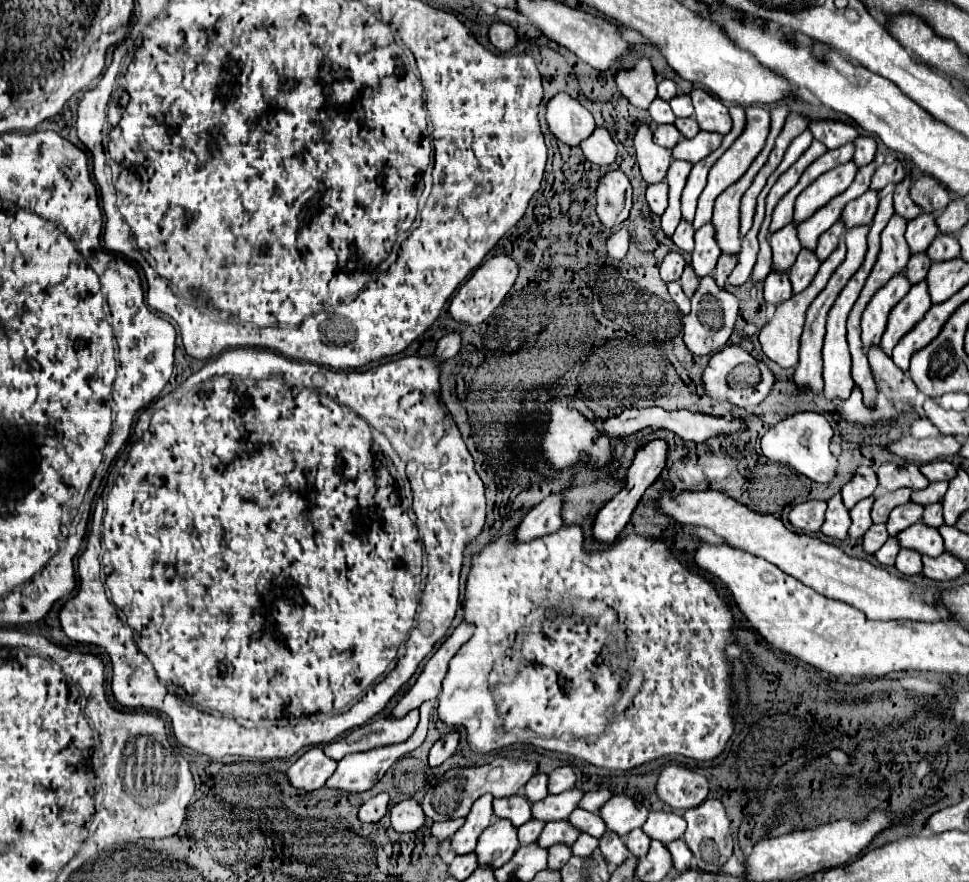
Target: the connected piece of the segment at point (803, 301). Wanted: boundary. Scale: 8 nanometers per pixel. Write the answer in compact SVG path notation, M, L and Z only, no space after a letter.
M844 239L838 243L838 247L834 249L834 253L820 265L814 281L810 283L808 289L804 289L802 293L798 295L792 295L790 301L784 301L780 307L776 307L776 313L774 313L774 319L760 331L760 343L762 343L762 351L766 353L768 359L772 359L774 363L778 363L780 367L784 369L790 369L790 367L796 367L798 363L798 347L800 347L800 335L802 335L802 327L804 327L804 319L806 319L806 311L810 307L810 303L816 299L816 295L826 287L830 275L836 271L836 267L844 261L844 255L846 255L846 245L844 245Z

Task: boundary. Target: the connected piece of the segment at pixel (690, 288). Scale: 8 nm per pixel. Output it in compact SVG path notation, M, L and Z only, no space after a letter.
M686 265L686 269L684 269L682 279L680 279L680 285L682 285L682 291L686 293L686 297L692 297L694 291L698 289L698 277L696 277L696 273L690 269L690 265Z

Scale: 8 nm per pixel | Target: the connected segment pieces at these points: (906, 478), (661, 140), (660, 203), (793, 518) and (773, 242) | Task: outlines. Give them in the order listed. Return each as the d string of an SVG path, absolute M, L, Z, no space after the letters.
M884 463L878 467L878 481L886 491L896 491L900 487L908 487L912 491L924 489L928 481L922 477L918 465L898 465L898 463Z
M658 125L654 129L654 143L660 147L672 149L678 143L678 139L680 139L680 133L672 125Z
M664 181L658 185L650 185L646 191L646 201L648 201L652 213L662 215L668 207L668 185Z
M806 501L806 503L796 505L788 513L788 521L798 531L814 533L814 531L820 531L820 527L824 523L824 511L826 511L824 501Z
M786 225L786 229L780 229L778 233L774 233L774 237L770 237L770 247L772 247L772 271L776 273L786 273L798 253L800 253L800 245L798 245L798 237L796 237L796 225Z

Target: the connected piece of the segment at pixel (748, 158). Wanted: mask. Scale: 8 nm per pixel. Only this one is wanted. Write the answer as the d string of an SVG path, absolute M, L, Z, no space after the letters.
M746 107L746 127L742 131L742 135L732 143L732 147L718 159L718 163L714 163L714 167L710 169L710 175L708 175L708 185L706 189L702 191L700 199L698 199L698 209L696 209L696 217L694 217L694 231L698 231L702 225L710 223L710 217L712 217L712 207L714 207L714 201L716 197L728 189L730 185L734 185L744 173L746 169L752 165L752 161L756 159L756 155L762 151L764 147L764 141L766 141L766 133L770 129L770 113L766 109L758 109L758 107Z

